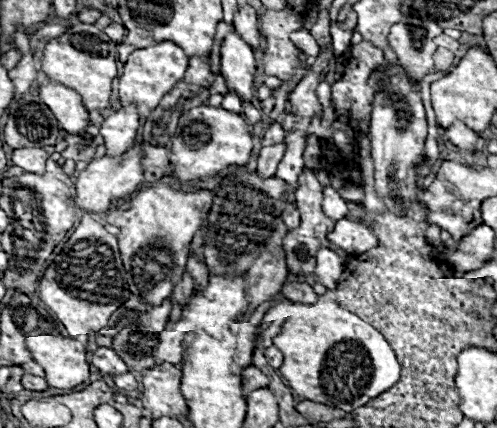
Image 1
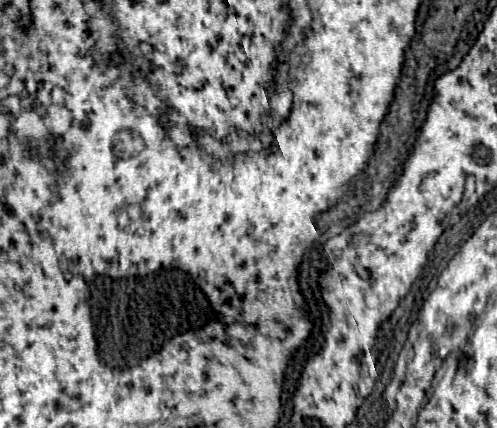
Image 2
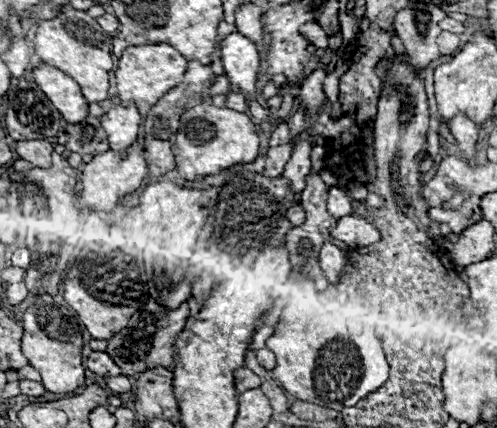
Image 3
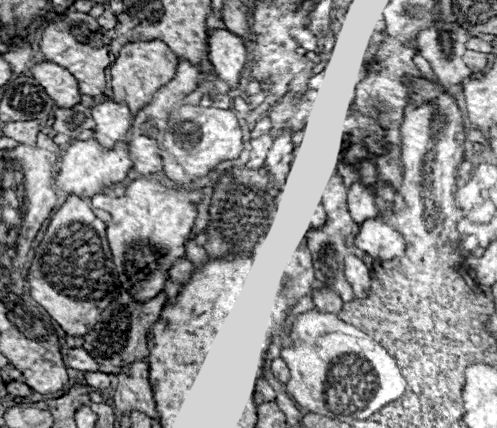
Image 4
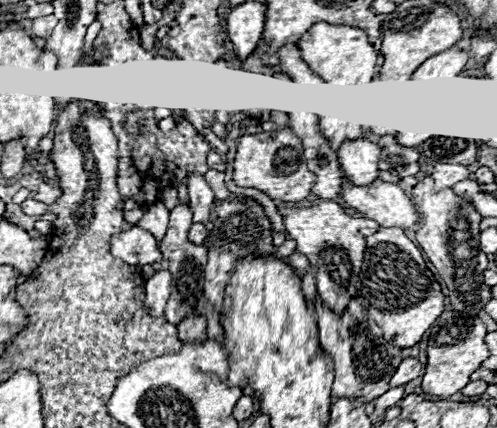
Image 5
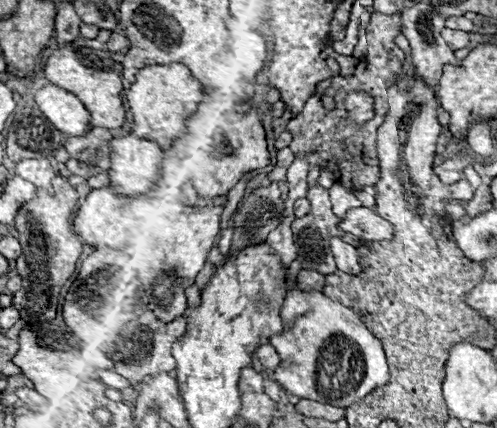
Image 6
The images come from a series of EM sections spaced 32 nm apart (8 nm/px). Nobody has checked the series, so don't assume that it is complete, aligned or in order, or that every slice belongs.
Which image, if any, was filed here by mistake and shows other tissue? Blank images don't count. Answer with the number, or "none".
2

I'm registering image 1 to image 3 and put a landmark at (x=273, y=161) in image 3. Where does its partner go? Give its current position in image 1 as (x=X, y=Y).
(x=266, y=161)

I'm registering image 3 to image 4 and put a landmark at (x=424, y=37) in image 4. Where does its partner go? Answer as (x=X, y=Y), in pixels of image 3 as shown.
(x=400, y=19)

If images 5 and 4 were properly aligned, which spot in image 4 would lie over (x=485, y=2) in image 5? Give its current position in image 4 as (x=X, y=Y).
(x=17, y=14)

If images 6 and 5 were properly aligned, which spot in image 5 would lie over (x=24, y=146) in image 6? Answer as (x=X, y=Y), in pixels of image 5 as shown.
(x=458, y=152)

